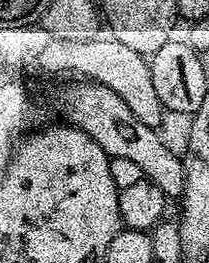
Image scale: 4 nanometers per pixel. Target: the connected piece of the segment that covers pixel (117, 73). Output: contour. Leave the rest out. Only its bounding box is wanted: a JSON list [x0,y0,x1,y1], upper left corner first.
[36,36,166,127]

